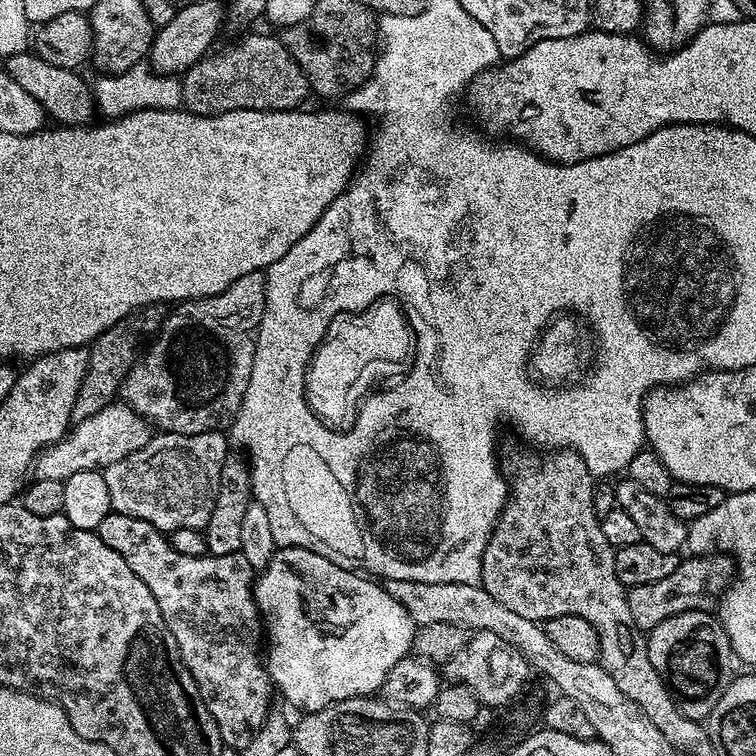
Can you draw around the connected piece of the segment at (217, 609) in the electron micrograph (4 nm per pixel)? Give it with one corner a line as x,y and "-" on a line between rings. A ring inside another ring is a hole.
111,511
106,518
102,518
98,535
102,542
106,542
106,546
110,546
110,550
122,554
122,558
126,558
126,566
130,566
130,570
134,570
134,574
138,574
146,586
150,586
150,594
154,594
154,602
158,602
158,610
162,610
162,618
170,634
174,634
174,642
178,642
178,650
194,682
198,682
206,710
210,710
214,722
220,727
224,747
237,750
246,747
250,738
254,738
254,734
266,722
274,697
274,685
262,659
262,617
256,607
254,570
250,562
240,551
202,558
178,554
171,539
160,529
142,518
121,512

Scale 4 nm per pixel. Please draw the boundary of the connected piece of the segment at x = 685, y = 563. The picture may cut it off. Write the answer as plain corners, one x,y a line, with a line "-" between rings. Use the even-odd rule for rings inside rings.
724,554
715,555
713,558
681,559
674,574
669,574
667,578
646,586
627,589
630,614
634,614
634,622
640,631
647,634
654,626
658,626
658,622
666,622
666,618
674,618
674,614
701,611
711,602
712,596
714,600
723,593
733,575
733,561

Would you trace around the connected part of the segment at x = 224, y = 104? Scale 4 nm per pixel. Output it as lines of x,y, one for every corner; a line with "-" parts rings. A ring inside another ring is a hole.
272,35
244,36
225,52
209,54
185,72
180,80
183,107
195,116
217,116
243,108
267,112
299,109
310,96
309,80
281,37

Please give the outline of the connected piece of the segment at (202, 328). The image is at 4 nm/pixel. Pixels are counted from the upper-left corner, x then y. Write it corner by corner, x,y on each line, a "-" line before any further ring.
251,272
242,274
242,278
222,290
220,296
177,303
165,315
160,331
143,349
135,366
128,371
128,377
120,388
123,403
160,432
198,434
215,432
231,425
242,406
246,382
250,382
250,370
256,349
256,330
264,313
267,285
264,272

